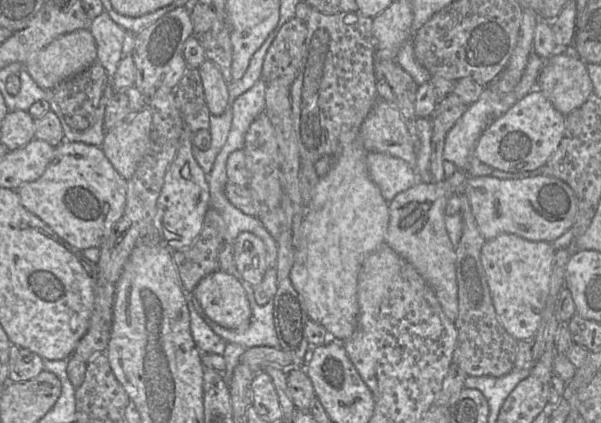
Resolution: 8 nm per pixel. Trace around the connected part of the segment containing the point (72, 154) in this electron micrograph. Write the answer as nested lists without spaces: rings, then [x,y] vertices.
[[[63,140],[44,173],[17,190],[22,205],[45,222],[60,238],[83,251],[100,247],[121,218],[127,180],[113,167],[99,146]]]

